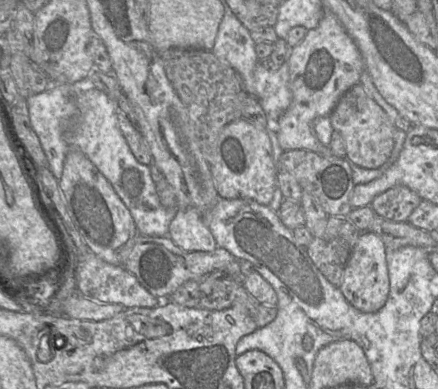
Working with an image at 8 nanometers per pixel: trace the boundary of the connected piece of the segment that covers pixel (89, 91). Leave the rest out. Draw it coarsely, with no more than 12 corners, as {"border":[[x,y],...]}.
{"border":[[88,78],[26,99],[59,180],[81,151],[140,235],[168,235],[150,167],[119,128],[117,104]]}

